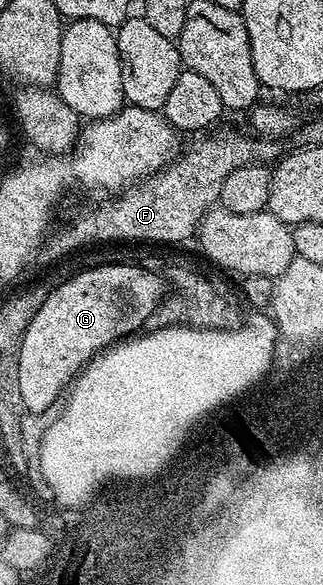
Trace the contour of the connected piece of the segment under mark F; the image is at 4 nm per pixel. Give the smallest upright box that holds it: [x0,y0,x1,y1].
[45,130,281,258]

